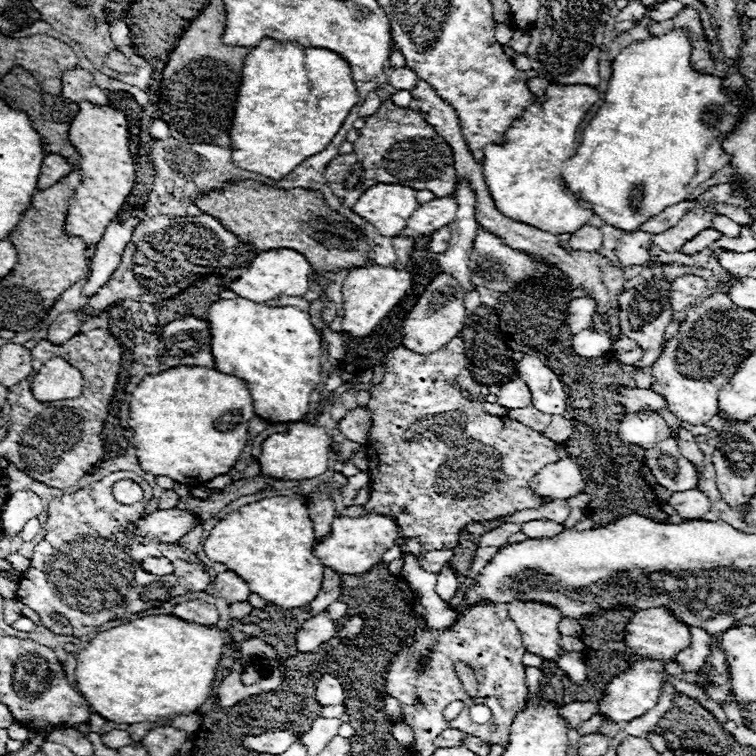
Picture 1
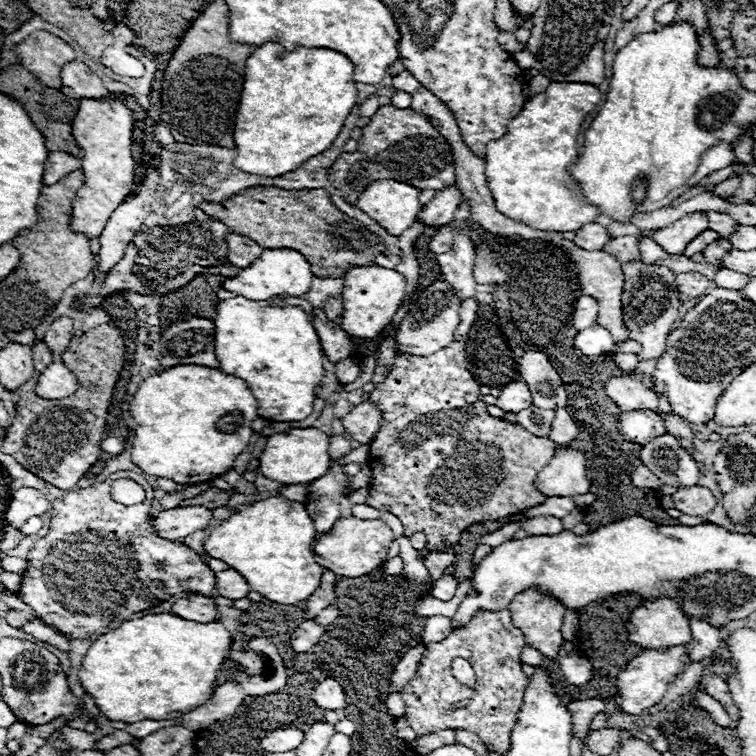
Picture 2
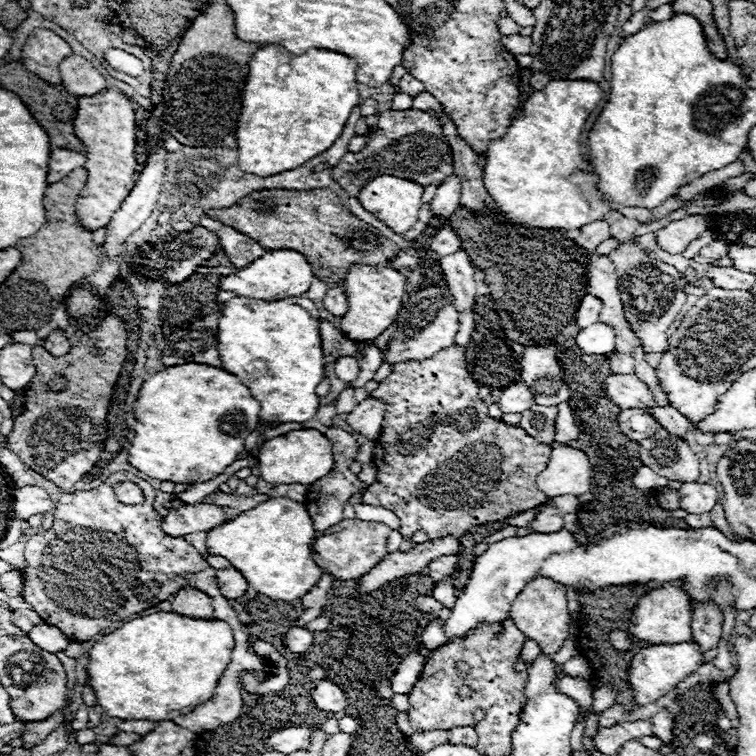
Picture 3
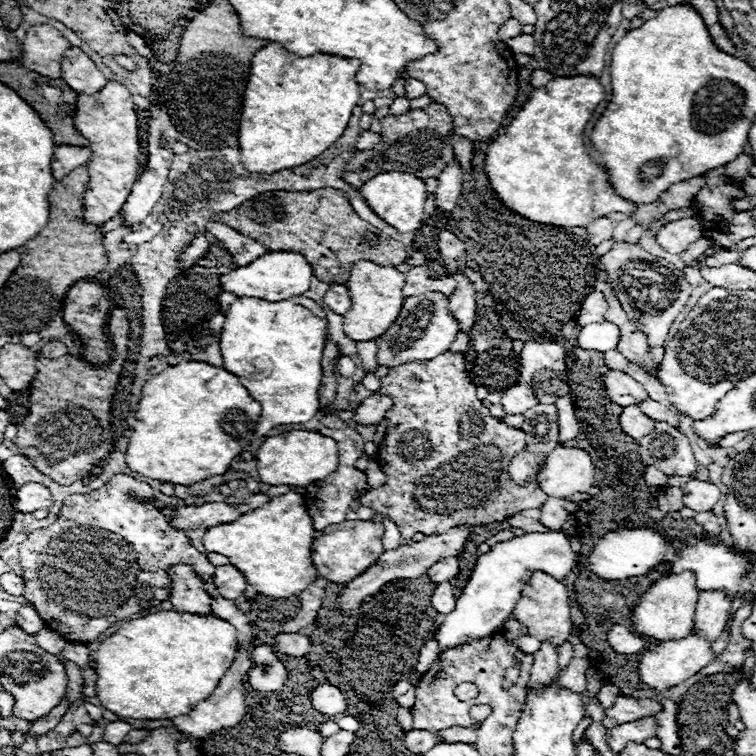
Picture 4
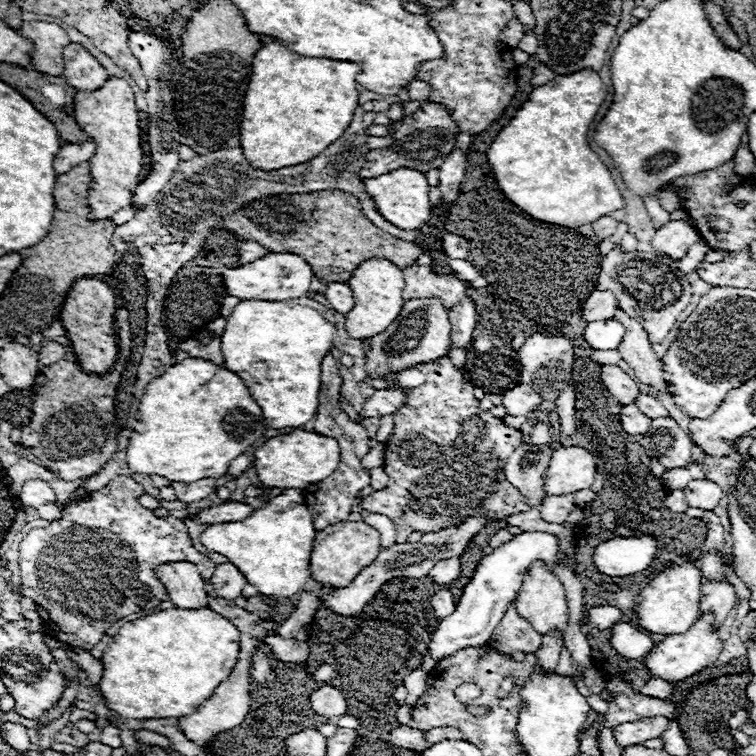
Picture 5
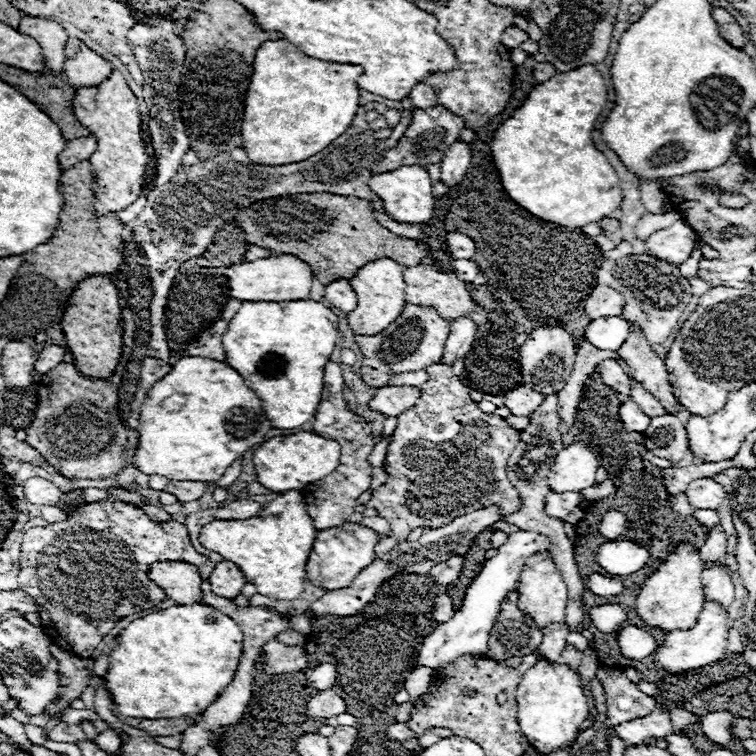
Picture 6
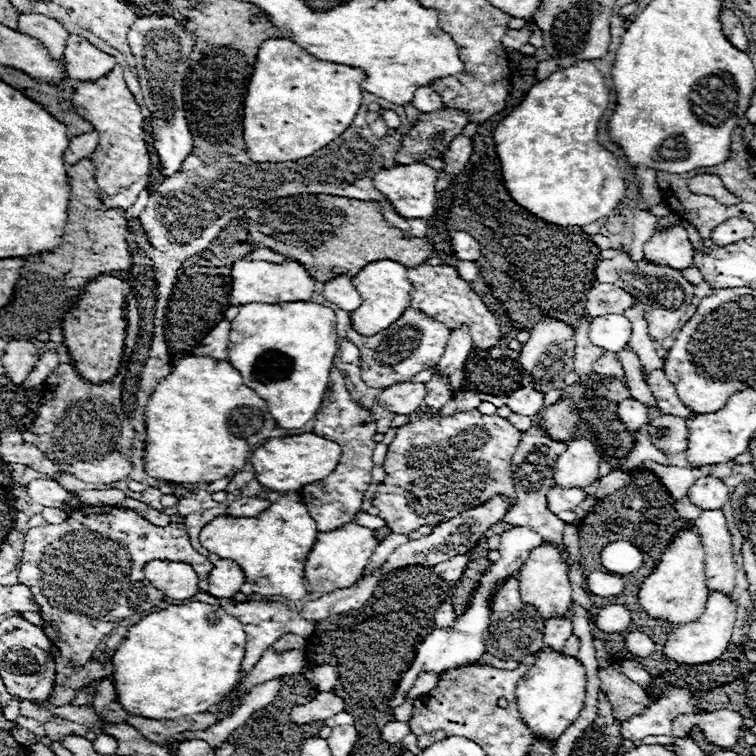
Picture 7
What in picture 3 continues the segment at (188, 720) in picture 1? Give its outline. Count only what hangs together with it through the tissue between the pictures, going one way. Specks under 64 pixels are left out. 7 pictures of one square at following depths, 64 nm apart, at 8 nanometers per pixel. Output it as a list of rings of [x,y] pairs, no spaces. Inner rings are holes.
[[[132,720],[132,722],[120,722],[118,724],[117,732],[134,732],[134,734],[148,734],[156,728],[158,722],[152,722],[152,720]]]

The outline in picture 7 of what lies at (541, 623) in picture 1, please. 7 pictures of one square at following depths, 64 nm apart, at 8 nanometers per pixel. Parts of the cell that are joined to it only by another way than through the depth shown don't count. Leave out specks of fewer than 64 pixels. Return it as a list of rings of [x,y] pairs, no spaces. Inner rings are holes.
[[[548,542],[530,552],[528,560],[524,562],[524,566],[520,570],[518,582],[520,582],[522,602],[534,606],[542,620],[548,620],[554,616],[564,616],[564,612],[572,604],[572,584],[566,576],[566,566],[560,562],[560,552],[556,548],[552,548]]]

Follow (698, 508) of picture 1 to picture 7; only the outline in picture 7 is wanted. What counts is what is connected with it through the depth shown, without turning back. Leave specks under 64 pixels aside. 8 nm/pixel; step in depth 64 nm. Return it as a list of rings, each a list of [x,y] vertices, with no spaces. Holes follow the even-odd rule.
[[[704,476],[704,478],[698,478],[690,486],[688,498],[694,506],[698,506],[702,510],[710,510],[710,508],[722,508],[728,502],[730,492],[720,478]]]

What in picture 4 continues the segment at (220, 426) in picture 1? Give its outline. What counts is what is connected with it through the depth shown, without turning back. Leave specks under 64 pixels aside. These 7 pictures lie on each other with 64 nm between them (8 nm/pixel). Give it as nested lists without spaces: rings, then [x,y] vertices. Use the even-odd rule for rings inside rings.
[[[182,362],[176,366],[168,366],[164,372],[152,376],[142,388],[142,398],[136,408],[136,420],[142,422],[144,430],[136,430],[132,434],[126,452],[126,464],[130,470],[140,472],[148,478],[184,486],[220,476],[228,470],[230,462],[246,450],[258,418],[260,404],[240,384],[238,376],[206,362]]]

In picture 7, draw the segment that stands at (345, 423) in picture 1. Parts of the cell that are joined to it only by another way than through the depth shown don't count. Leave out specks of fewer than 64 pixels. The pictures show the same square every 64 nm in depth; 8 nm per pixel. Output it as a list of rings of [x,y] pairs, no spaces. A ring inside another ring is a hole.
[[[402,382],[402,384],[394,384],[390,388],[384,388],[382,394],[378,394],[376,404],[380,404],[382,408],[386,408],[394,414],[410,414],[410,412],[418,410],[424,396],[426,396],[424,384]]]

